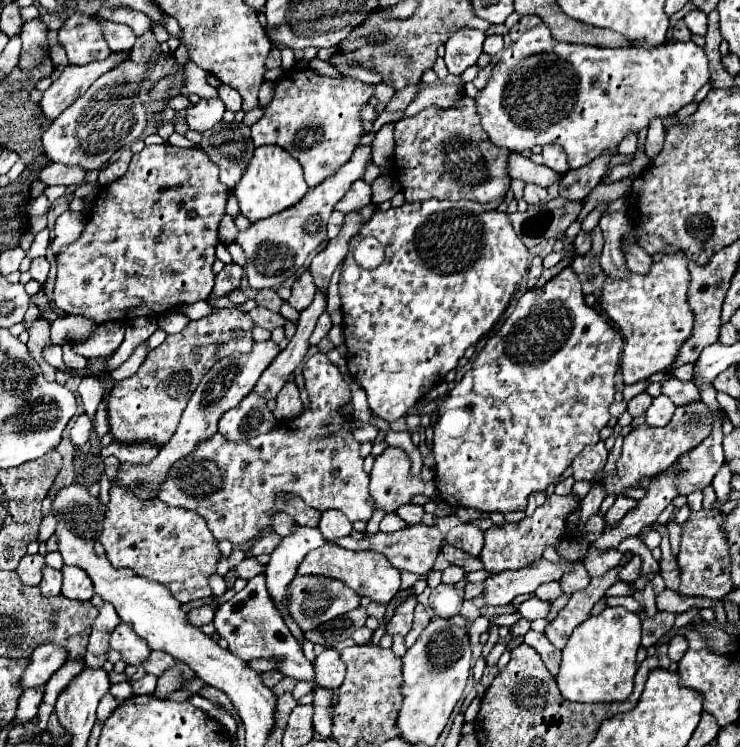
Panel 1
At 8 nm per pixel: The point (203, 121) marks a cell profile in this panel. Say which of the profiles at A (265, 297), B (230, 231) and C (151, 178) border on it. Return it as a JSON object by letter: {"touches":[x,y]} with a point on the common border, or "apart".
{"A":"apart","B":"apart","C":"apart"}

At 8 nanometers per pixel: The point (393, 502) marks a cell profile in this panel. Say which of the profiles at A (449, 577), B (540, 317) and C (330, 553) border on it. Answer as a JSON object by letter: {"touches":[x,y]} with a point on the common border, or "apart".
{"A":"apart","B":{"touches":[436,487]},"C":"apart"}

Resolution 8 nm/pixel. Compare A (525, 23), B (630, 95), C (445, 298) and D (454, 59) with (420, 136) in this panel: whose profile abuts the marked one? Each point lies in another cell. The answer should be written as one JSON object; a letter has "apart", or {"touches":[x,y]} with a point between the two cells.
{"A":"apart","B":{"touches":[485,131]},"C":{"touches":[453,200]},"D":"apart"}

